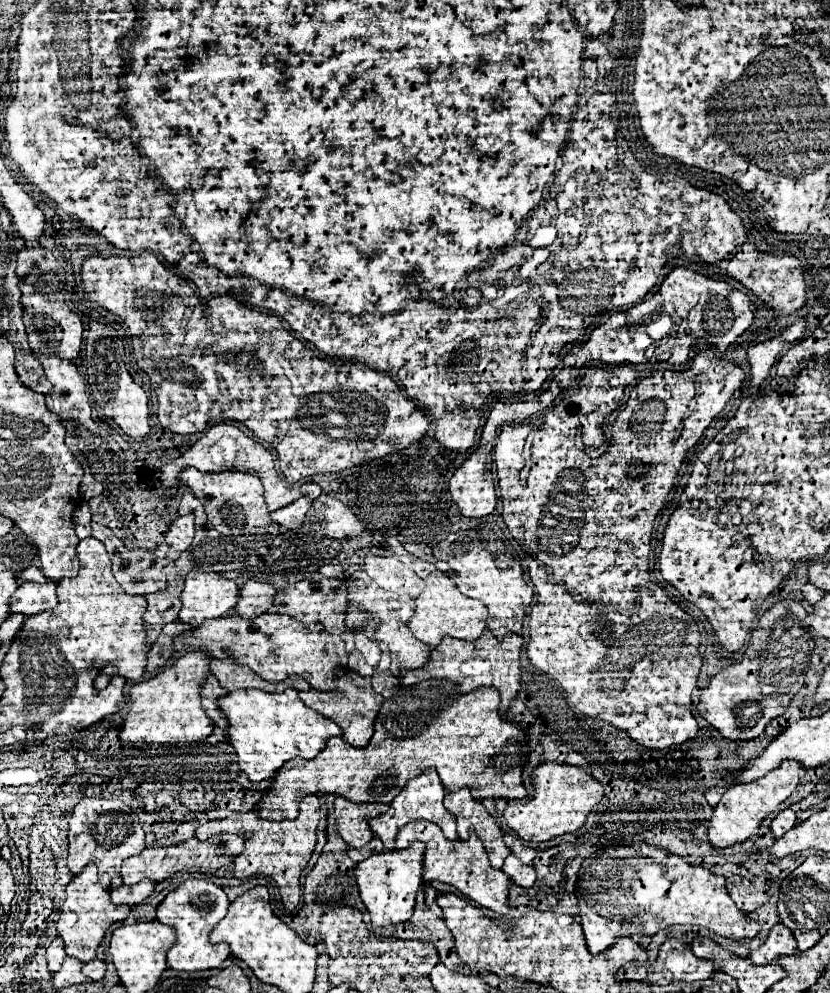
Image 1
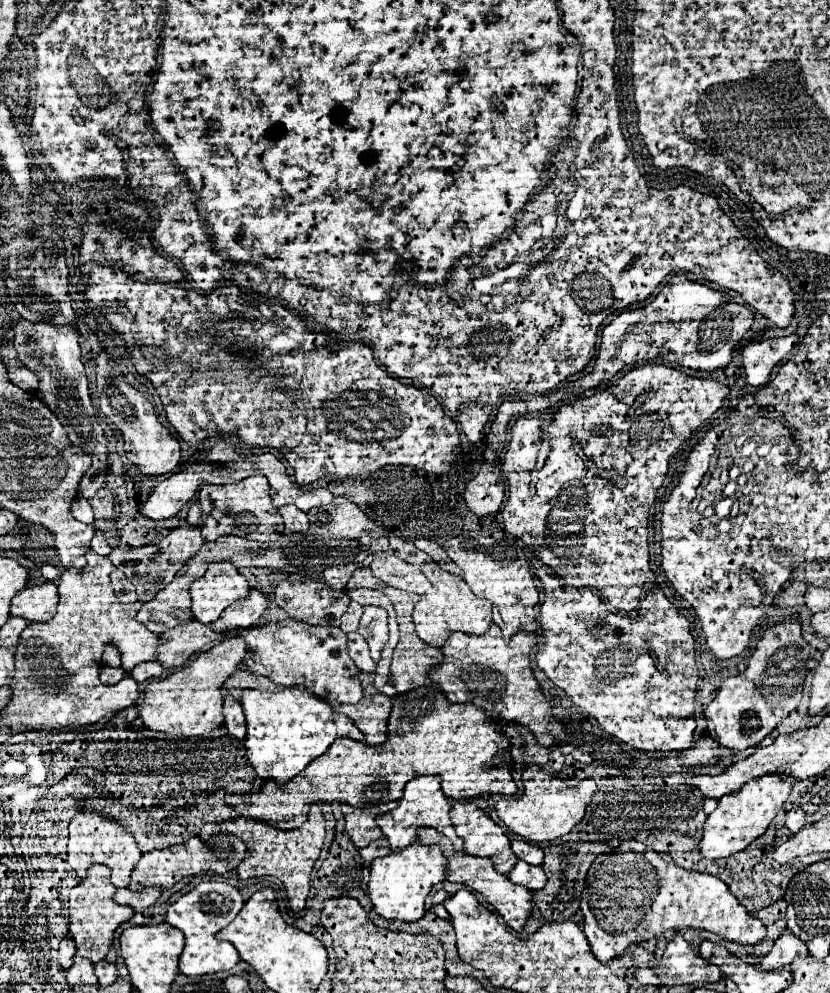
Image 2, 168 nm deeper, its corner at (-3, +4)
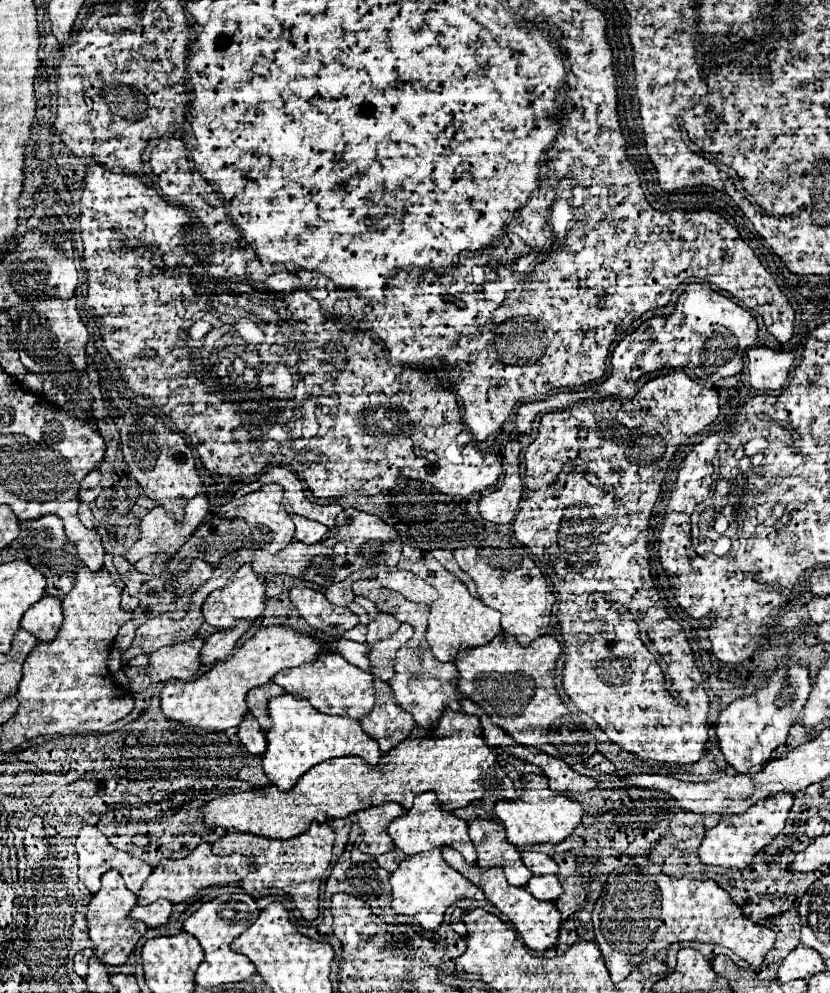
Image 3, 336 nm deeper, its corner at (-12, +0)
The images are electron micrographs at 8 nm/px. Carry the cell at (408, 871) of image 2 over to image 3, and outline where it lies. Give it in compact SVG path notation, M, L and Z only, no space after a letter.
M429 850L423 854L409 856L399 864L399 868L391 874L391 886L393 886L393 902L391 908L395 914L409 916L417 926L423 930L437 930L443 922L445 910L453 906L457 900L473 898L473 900L487 900L483 890L471 884L467 878L463 878L457 870L453 870L441 856L441 850Z

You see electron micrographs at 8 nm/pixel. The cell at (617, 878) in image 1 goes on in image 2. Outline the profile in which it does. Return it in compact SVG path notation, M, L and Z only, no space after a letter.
M600 854L588 870L580 908L584 912L584 934L594 956L602 962L620 956L630 944L658 938L670 928L704 928L740 944L758 944L766 936L764 924L746 912L720 878L684 870L676 866L670 854Z

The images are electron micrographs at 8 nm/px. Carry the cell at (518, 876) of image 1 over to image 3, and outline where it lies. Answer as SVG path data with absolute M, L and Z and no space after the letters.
M533 876L527 884L527 890L543 902L555 902L563 894L557 876Z

